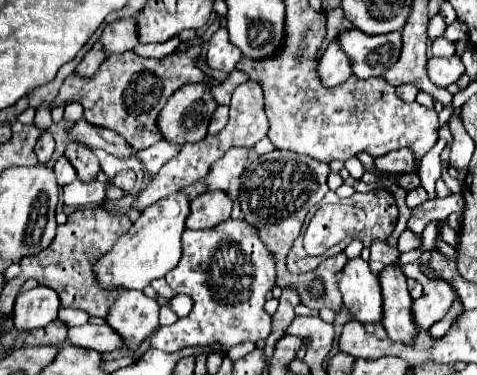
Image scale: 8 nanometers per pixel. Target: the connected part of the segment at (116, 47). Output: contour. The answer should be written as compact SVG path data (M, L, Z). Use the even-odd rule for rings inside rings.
M120 18L116 22L106 24L100 42L104 44L106 54L118 54L118 52L126 52L132 50L134 46L138 46L138 22L136 18Z

